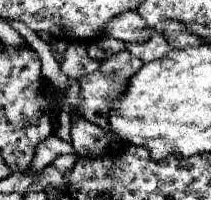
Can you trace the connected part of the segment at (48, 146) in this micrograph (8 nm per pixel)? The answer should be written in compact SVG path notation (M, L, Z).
M52 134L49 138L38 144L29 174L39 174L48 164L54 161L57 155L63 153L76 154L76 151L71 143L63 142Z

